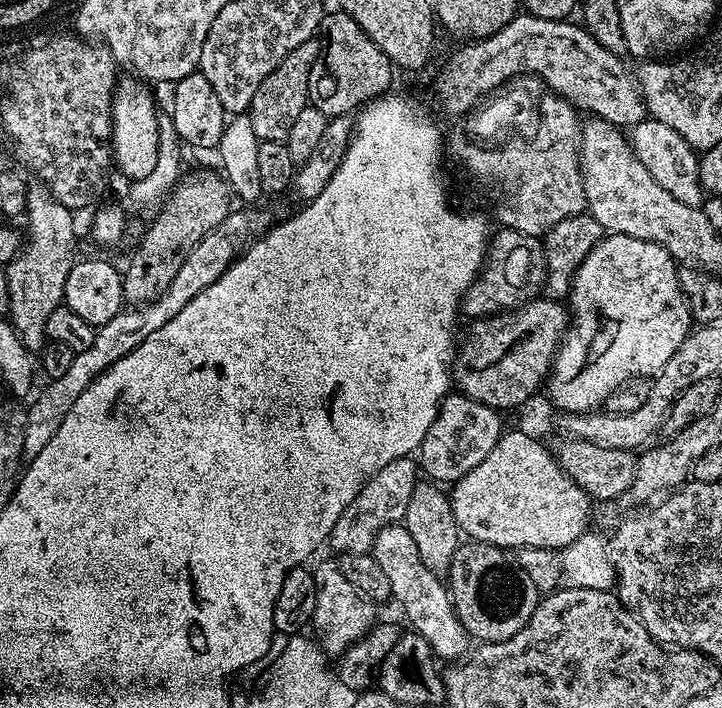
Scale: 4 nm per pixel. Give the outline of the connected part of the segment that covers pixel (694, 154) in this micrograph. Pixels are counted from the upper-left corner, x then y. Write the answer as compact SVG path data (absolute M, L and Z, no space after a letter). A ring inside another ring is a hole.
M646 118L638 124L631 125L630 143L636 160L642 162L642 166L646 166L646 170L650 170L650 178L654 178L654 182L658 182L658 186L662 186L662 190L670 190L670 194L674 194L674 198L678 198L678 202L686 202L686 206L691 208L700 208L703 205L706 193L700 184L700 156L697 149L692 148L690 142L686 142L686 138L682 138L682 134L678 134L678 130L670 130L670 126L666 126L666 122Z

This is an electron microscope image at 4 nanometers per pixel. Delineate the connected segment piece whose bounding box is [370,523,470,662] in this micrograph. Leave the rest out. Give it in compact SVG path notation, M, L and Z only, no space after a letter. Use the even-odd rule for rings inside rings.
M403 523L386 526L378 534L370 555L386 573L392 600L400 603L405 618L412 623L409 624L411 631L430 642L433 657L444 662L459 661L469 651L470 637L456 616L445 581L424 565L414 538L410 538L410 530L406 530Z

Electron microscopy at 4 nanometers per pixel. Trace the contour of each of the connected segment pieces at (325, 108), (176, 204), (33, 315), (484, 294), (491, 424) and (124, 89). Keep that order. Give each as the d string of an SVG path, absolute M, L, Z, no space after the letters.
M339 10L329 11L320 21L320 53L310 70L309 105L329 118L347 117L357 109L387 93L392 84L394 65L388 55L368 37L354 18Z
M219 171L192 172L187 176L188 173L177 180L175 188L167 193L166 199L159 205L160 213L153 218L140 245L133 250L128 269L123 269L124 298L129 305L150 304L158 299L166 286L178 278L178 269L182 262L186 262L186 254L190 254L190 250L194 250L194 246L198 246L198 242L202 242L202 238L229 214L228 181Z
M32 186L28 190L28 236L23 241L20 252L7 265L10 286L10 306L8 316L20 341L28 351L36 354L44 348L46 322L55 308L64 303L66 278L74 263L72 251L76 248L76 224L72 221L73 209L59 204L52 198L47 188Z
M497 227L488 241L488 254L484 266L476 273L476 281L468 287L462 301L463 315L468 318L483 318L511 308L521 308L543 293L548 279L548 260L544 257L541 237L527 236L513 228Z
M449 394L444 397L440 409L436 412L434 422L430 422L430 430L422 438L418 449L418 468L424 472L429 481L440 486L451 486L461 480L494 446L500 441L501 413L482 402L474 402L474 398L459 394Z
M121 79L116 85L115 92L112 93L112 158L115 167L120 167L120 172L124 176L129 176L129 181L141 180L154 170L154 162L158 158L158 134L160 133L160 116L156 112L156 104L152 101L152 96L147 92L145 85L139 79Z

